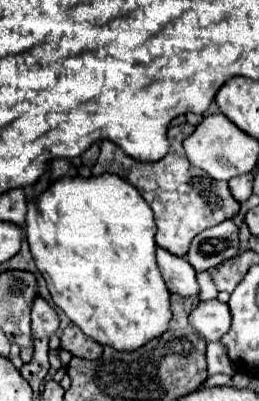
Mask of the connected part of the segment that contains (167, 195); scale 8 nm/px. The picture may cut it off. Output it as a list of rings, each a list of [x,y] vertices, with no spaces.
[[[101,141],[101,155],[93,165],[91,173],[101,175],[105,171],[119,175],[121,179],[127,179],[141,193],[141,197],[149,203],[149,207],[155,213],[157,245],[177,257],[183,257],[187,253],[195,235],[225,219],[235,217],[241,209],[235,197],[231,197],[229,185],[225,181],[211,179],[205,171],[193,167],[183,153],[169,151],[169,155],[157,163],[139,163],[121,153],[111,141]]]

